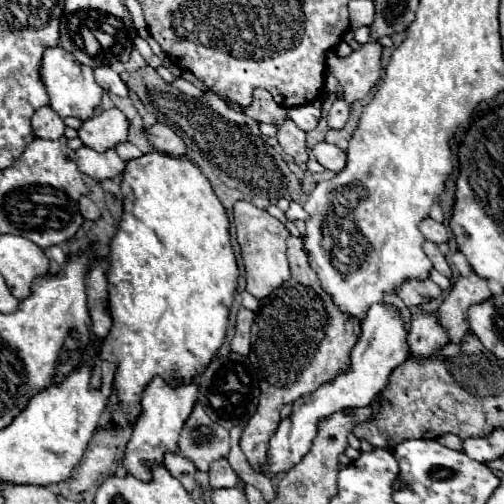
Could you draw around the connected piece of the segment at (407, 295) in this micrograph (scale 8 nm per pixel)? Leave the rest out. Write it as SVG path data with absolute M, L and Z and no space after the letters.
M427 279L427 281L405 281L405 285L401 285L401 289L397 289L397 295L409 307L417 307L419 303L441 295L441 289L431 279Z

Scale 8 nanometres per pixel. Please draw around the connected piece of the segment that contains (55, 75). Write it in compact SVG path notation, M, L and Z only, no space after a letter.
M49 47L43 53L41 69L39 69L41 81L49 93L51 109L59 117L77 117L77 119L89 119L95 113L95 107L101 103L103 89L93 79L93 69L89 65L83 65L77 61L77 57L61 47Z

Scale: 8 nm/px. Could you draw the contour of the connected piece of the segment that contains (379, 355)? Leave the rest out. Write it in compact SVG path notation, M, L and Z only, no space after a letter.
M391 303L371 305L369 313L365 313L365 321L361 323L361 327L363 327L361 337L351 351L351 371L345 375L337 375L331 383L321 385L317 391L303 395L293 403L293 411L289 415L289 429L285 429L285 419L281 419L273 437L269 439L265 463L257 469L257 473L273 477L297 465L303 459L303 455L309 451L317 435L319 419L335 411L341 411L345 407L369 405L377 397L377 393L385 387L389 373L407 359L407 349L409 349L407 331L405 331L405 323L401 321L401 313L397 313L395 305Z

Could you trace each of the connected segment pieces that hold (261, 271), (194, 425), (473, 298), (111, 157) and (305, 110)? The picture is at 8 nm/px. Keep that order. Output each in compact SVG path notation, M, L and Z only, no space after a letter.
M237 201L233 209L235 209L237 241L241 245L241 255L247 271L247 291L257 299L263 299L289 279L289 263L285 255L285 241L289 237L289 231L279 219L271 217L267 211L255 207L249 201Z
M197 403L181 429L179 451L189 457L197 469L207 471L213 461L229 455L229 431L213 425Z
M471 271L471 275L461 275L449 295L443 299L439 305L439 321L447 329L449 341L459 343L463 335L469 331L469 319L467 319L467 309L475 303L481 303L491 297L491 287L489 281L483 277L477 277L477 273Z
M81 147L75 153L77 153L77 167L81 169L81 173L89 175L95 181L115 177L125 167L125 163L119 161L119 155L113 149L107 149L105 153L97 153L89 147Z
M311 103L307 105L299 105L299 107L289 107L287 109L289 119L301 129L301 131L311 131L317 127L317 121L321 117L321 109L313 107Z

